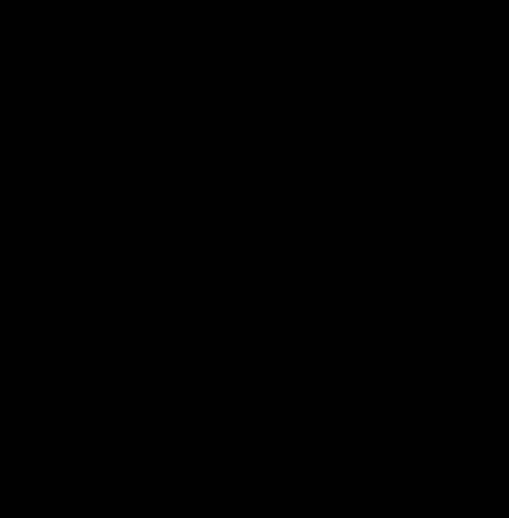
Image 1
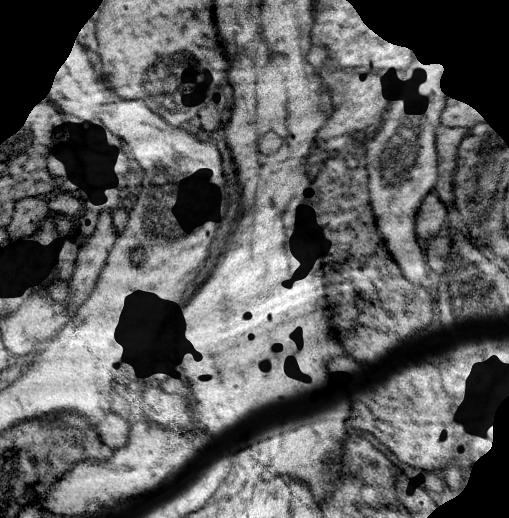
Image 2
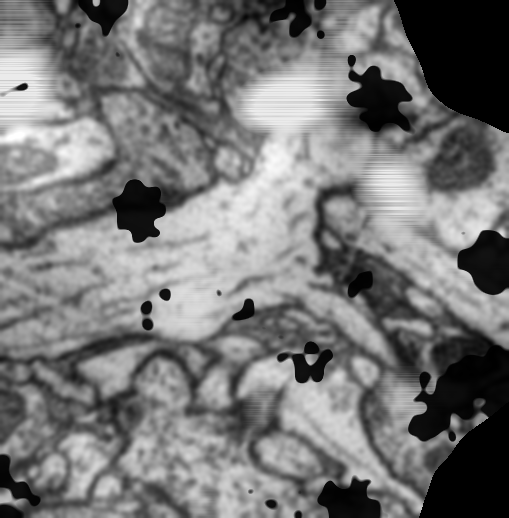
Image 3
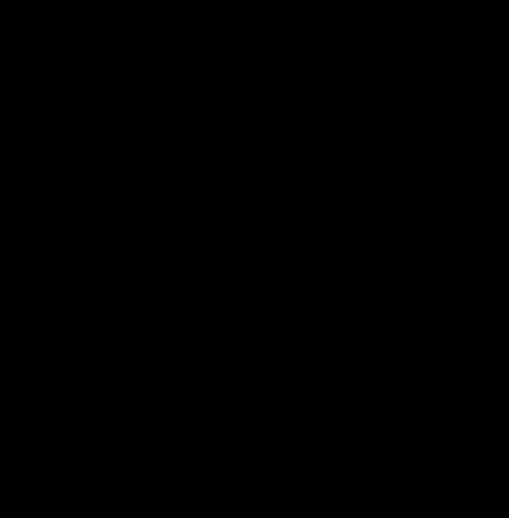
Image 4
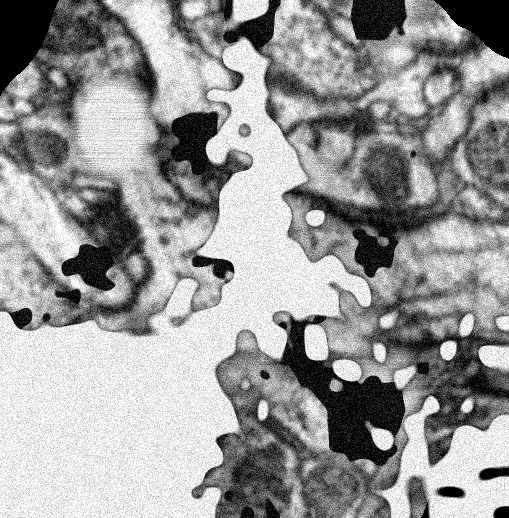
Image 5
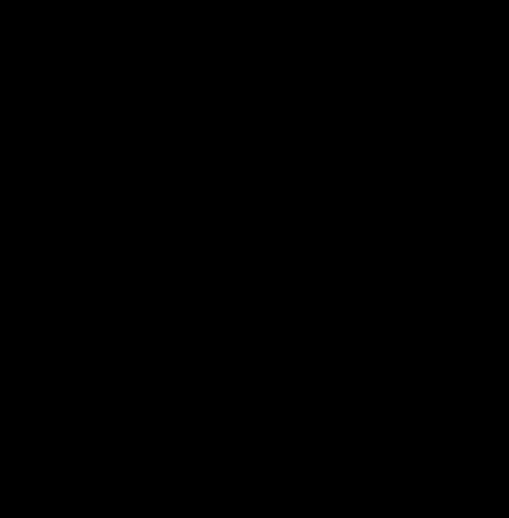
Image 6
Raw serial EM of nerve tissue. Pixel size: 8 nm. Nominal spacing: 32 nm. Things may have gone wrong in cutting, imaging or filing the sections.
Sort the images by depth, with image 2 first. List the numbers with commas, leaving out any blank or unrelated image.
2, 5, 3

